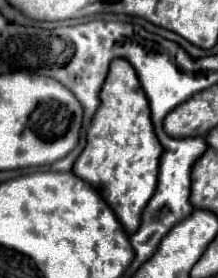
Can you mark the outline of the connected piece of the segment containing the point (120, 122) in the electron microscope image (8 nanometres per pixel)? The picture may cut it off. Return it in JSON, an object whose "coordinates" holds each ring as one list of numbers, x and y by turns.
{"coordinates":[[124,58,110,62,110,72,100,90,100,106,86,132,86,146,76,158,72,172,94,186,114,210,126,234,138,230,138,220,156,190,158,158,162,148,152,130,148,100,140,88,134,68]]}

